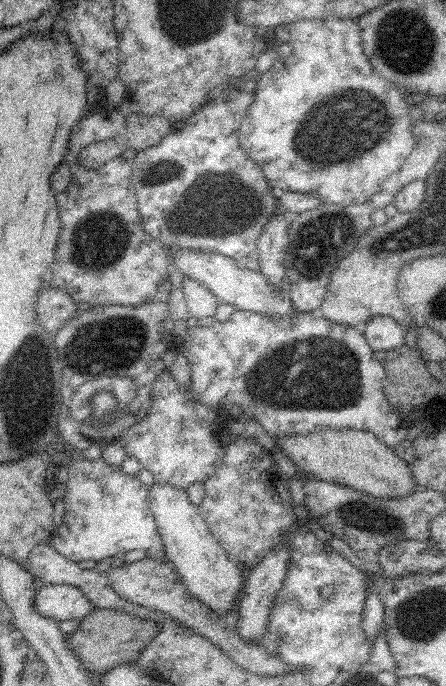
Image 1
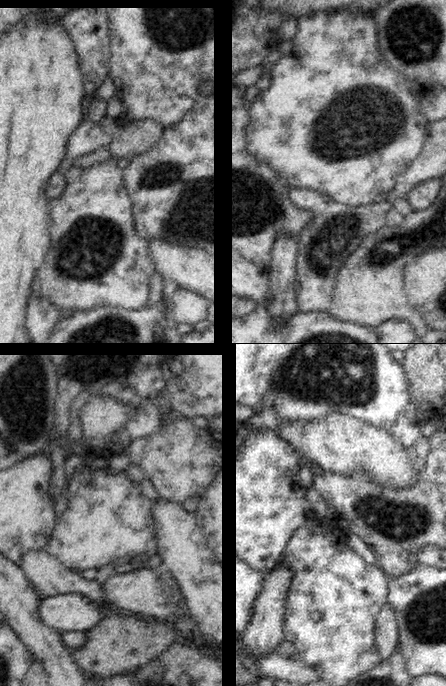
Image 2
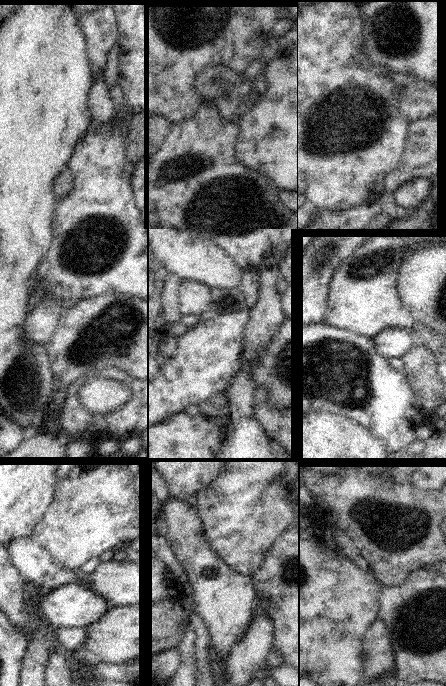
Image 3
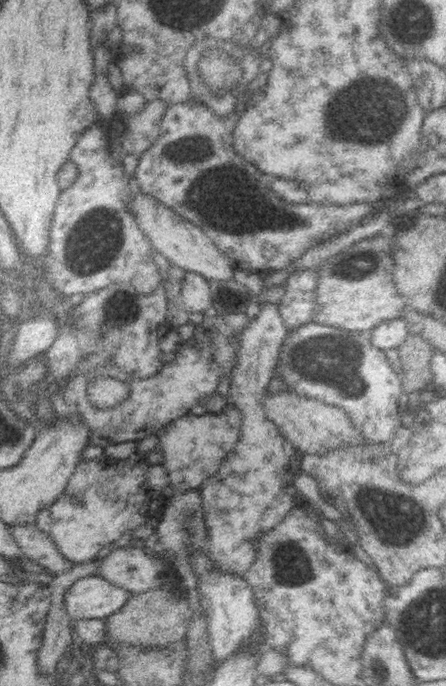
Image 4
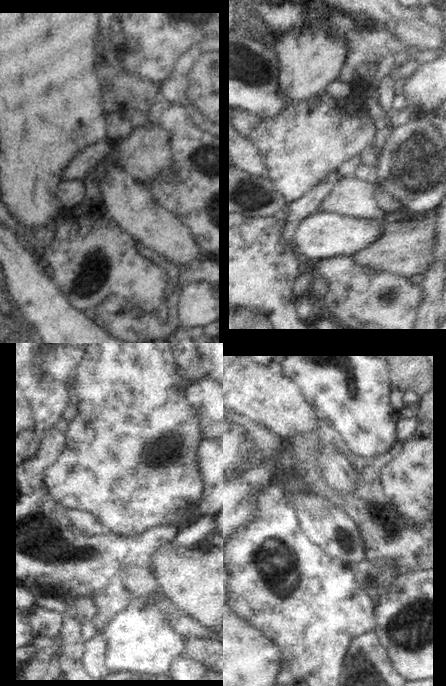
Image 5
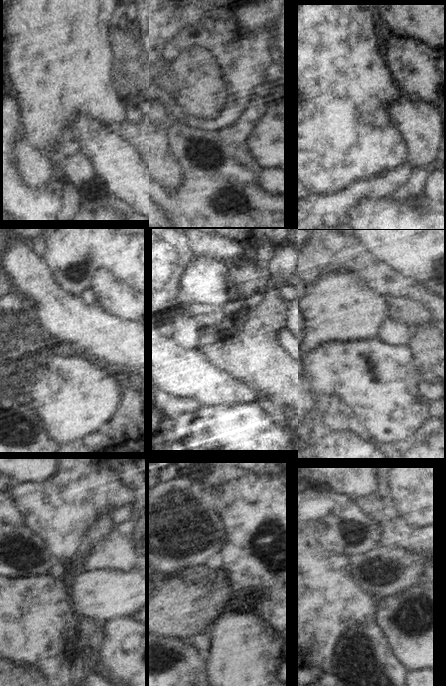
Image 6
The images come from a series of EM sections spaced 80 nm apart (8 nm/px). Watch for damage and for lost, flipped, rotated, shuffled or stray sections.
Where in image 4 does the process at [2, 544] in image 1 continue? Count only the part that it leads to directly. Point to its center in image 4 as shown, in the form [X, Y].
[17, 494]

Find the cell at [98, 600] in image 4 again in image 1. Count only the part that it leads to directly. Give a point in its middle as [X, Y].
[59, 603]

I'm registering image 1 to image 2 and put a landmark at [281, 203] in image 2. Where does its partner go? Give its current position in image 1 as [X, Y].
[272, 203]

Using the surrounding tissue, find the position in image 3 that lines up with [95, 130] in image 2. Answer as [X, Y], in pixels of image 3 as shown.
[99, 128]

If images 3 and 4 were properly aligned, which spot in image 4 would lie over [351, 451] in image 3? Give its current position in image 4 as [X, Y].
[341, 443]

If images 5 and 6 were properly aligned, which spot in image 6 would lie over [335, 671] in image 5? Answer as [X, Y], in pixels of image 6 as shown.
[329, 661]

